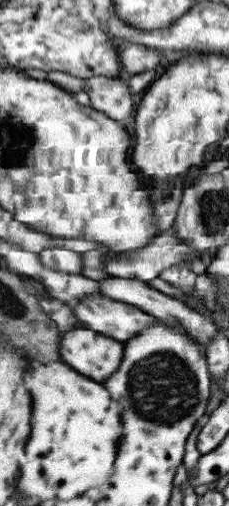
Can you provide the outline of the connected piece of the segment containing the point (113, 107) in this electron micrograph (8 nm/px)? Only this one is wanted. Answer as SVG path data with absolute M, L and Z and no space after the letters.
M105 76L90 77L82 89L91 99L91 107L116 121L128 119L134 111L136 99L128 89L126 78L115 79Z

